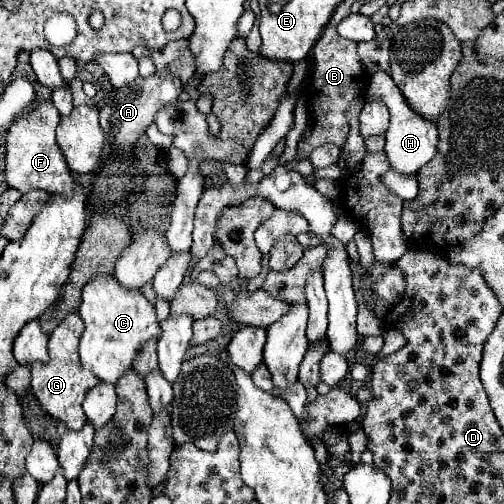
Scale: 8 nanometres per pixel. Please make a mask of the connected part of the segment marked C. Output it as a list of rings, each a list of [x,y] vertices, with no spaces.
[[[96,275],[96,279],[90,279],[84,285],[78,313],[86,325],[80,337],[82,367],[112,385],[132,367],[132,359],[142,343],[160,335],[156,307],[144,297],[142,291],[128,291],[126,287],[120,287],[114,275]]]

